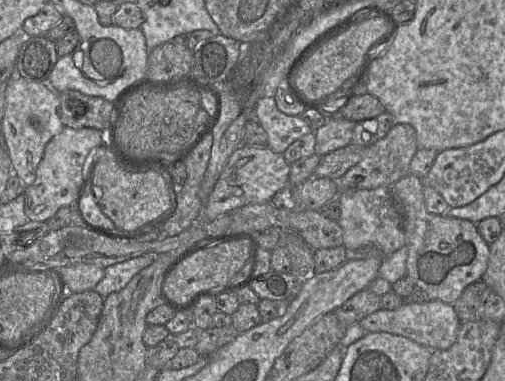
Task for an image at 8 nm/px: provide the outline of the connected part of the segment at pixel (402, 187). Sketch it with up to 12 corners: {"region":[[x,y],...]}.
{"region":[[412,173],[391,188],[407,275],[453,305],[481,280],[489,244],[475,223],[430,213]]}

